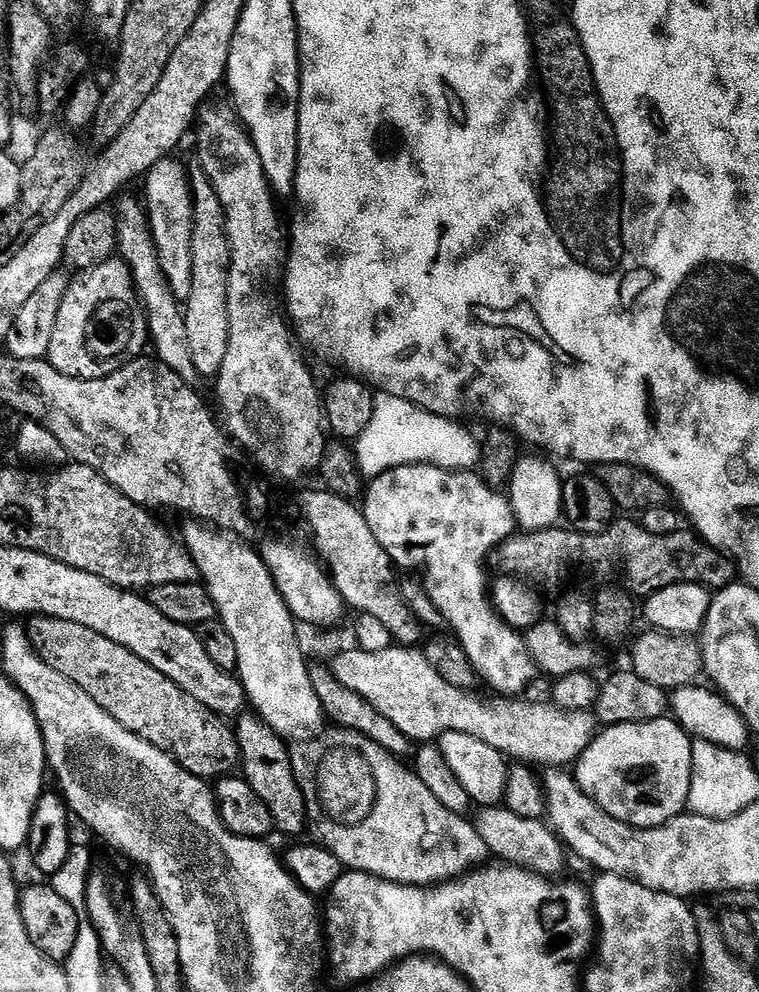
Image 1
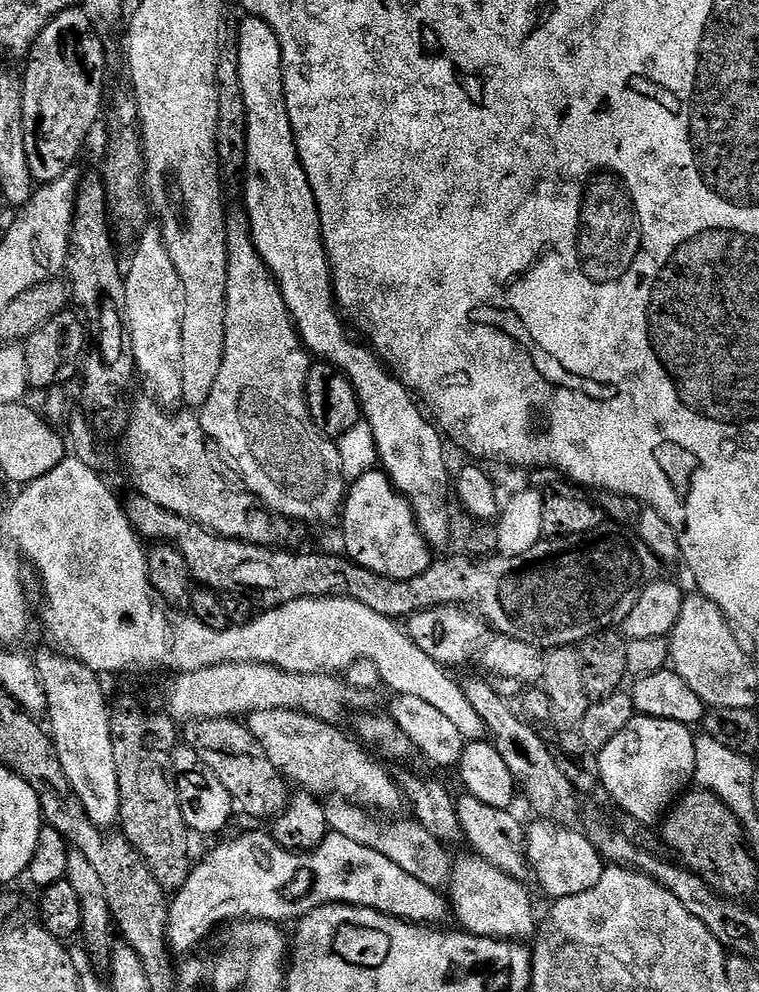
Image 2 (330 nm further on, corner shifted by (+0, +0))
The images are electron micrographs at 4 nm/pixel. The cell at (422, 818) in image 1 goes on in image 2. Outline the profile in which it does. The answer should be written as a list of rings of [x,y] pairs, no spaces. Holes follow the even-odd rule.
[[[479,858],[462,860],[449,875],[448,891],[455,918],[467,935],[479,940],[531,939],[538,928],[532,902],[526,891],[516,888],[517,881],[504,872],[493,870]]]

